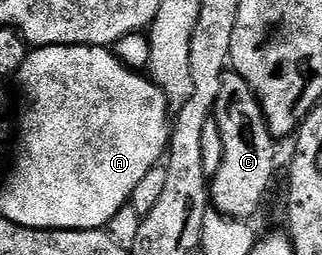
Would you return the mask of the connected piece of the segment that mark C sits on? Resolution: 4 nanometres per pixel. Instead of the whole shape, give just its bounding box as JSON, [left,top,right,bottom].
[209,69,276,220]

